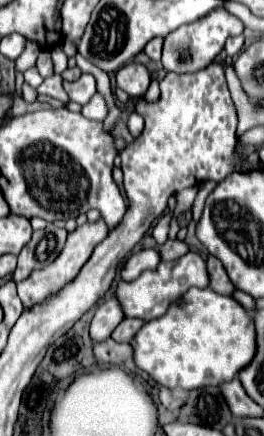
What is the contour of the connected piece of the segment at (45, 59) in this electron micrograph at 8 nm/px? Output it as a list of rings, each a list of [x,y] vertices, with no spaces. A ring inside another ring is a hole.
[[[41,50],[35,67],[41,73],[41,77],[49,77],[49,75],[52,75],[54,70],[50,52]]]

